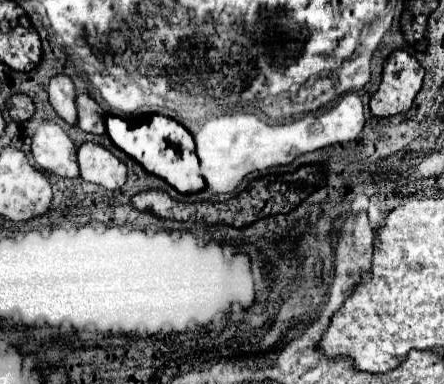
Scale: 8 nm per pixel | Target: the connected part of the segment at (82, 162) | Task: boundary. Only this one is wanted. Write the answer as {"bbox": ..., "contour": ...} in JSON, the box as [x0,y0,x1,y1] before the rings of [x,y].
{"bbox":[77,143,127,189],"contour":[[[83,143],[77,149],[81,177],[85,181],[103,185],[105,189],[119,189],[125,183],[127,167],[113,153],[109,153],[103,145]]]}

